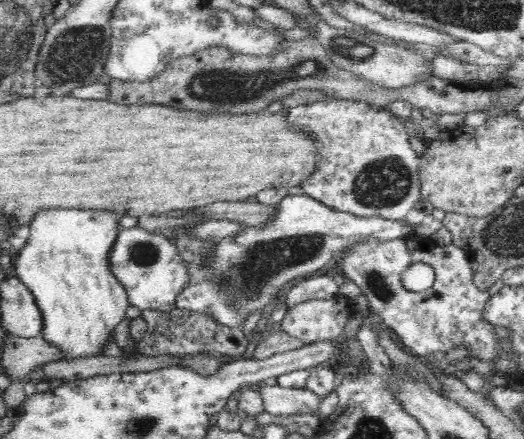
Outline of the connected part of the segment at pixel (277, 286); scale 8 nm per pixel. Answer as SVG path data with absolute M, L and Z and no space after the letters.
M305 193L287 195L277 207L279 215L271 225L257 229L249 227L239 236L222 238L221 242L213 248L211 261L205 266L189 264L189 286L177 298L177 307L186 311L206 314L222 325L241 325L247 316L257 310L263 310L277 292L284 292L286 288L298 279L308 278L318 270L325 269L333 256L342 253L356 242L377 237L383 240L395 240L411 235L417 228L414 224L403 220L387 220L381 216L354 216L351 212L341 212L330 208L320 200L307 196Z

